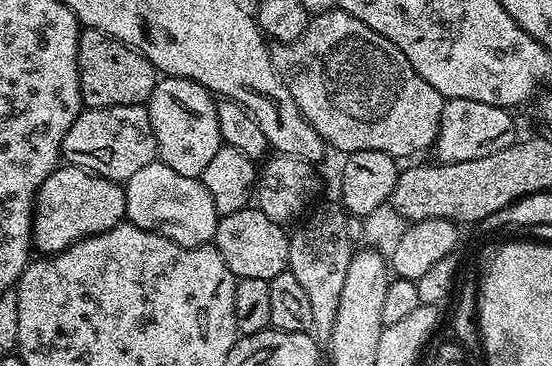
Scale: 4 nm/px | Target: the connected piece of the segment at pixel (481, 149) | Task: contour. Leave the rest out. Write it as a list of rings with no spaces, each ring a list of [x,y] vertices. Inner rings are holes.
[[[447,100],[441,110],[441,122],[439,133],[435,136],[433,152],[438,159],[445,164],[453,162],[469,162],[473,158],[485,158],[489,154],[497,154],[497,150],[505,150],[510,144],[516,143],[515,120],[512,113],[505,108],[489,106],[485,102],[473,102],[472,100]]]

